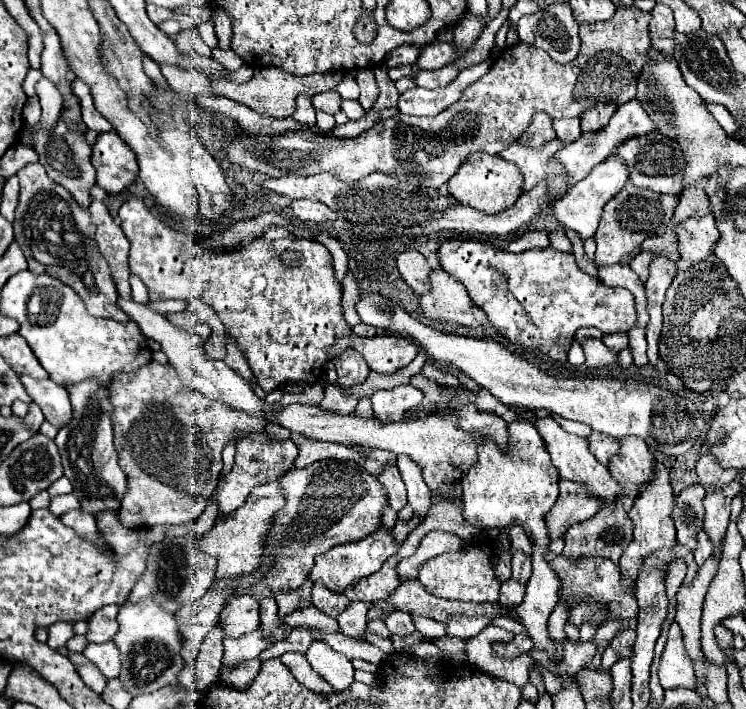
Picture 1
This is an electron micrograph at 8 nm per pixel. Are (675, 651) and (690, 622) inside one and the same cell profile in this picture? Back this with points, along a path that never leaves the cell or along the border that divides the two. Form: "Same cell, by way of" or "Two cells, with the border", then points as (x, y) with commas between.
Two cells, with the border (674, 621), (681, 627), (686, 651), (689, 653), (690, 659), (692, 659), (693, 661), (694, 671), (698, 678), (698, 691)

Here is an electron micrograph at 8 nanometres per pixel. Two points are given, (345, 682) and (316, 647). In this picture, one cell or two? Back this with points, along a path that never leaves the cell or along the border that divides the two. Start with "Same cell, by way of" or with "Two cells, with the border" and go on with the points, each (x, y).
Same cell, by way of (327, 667)

